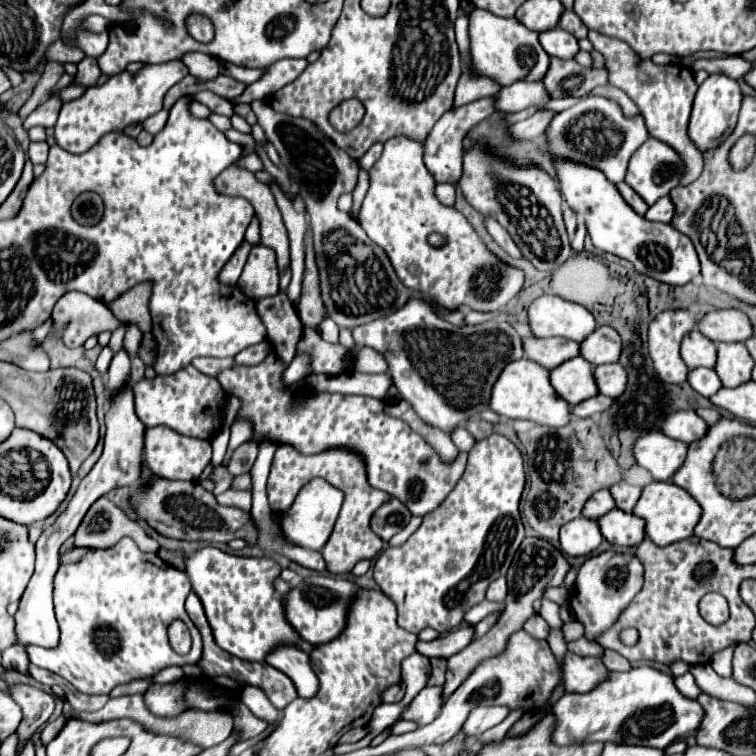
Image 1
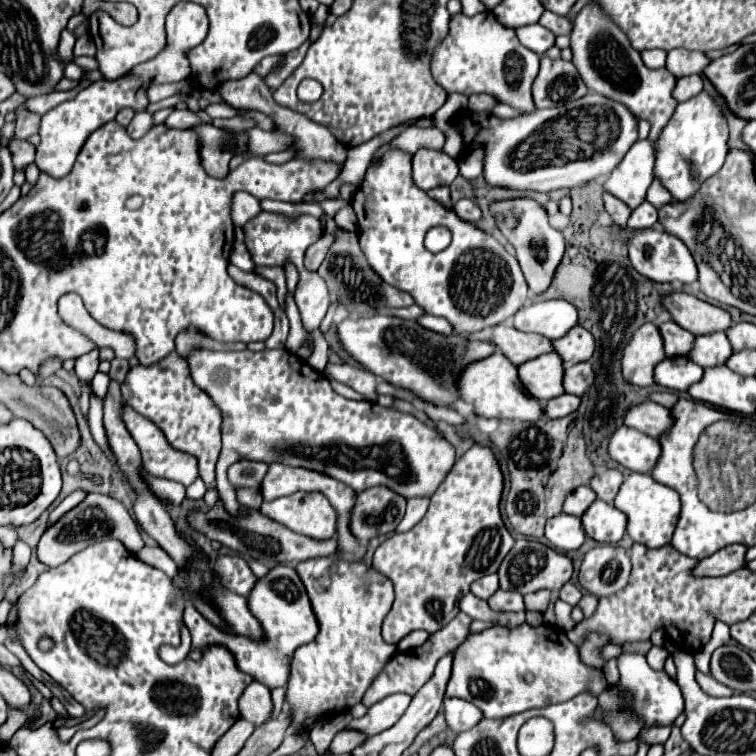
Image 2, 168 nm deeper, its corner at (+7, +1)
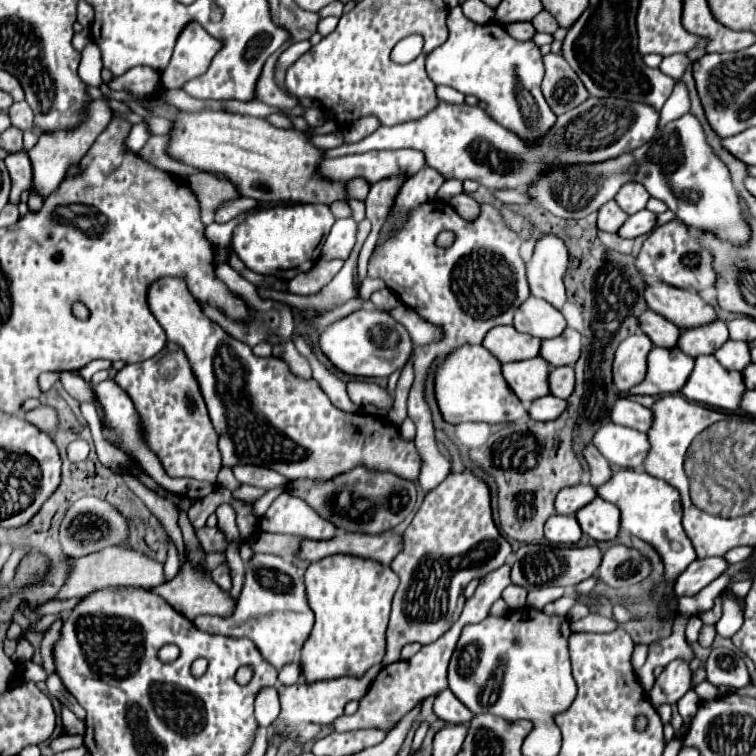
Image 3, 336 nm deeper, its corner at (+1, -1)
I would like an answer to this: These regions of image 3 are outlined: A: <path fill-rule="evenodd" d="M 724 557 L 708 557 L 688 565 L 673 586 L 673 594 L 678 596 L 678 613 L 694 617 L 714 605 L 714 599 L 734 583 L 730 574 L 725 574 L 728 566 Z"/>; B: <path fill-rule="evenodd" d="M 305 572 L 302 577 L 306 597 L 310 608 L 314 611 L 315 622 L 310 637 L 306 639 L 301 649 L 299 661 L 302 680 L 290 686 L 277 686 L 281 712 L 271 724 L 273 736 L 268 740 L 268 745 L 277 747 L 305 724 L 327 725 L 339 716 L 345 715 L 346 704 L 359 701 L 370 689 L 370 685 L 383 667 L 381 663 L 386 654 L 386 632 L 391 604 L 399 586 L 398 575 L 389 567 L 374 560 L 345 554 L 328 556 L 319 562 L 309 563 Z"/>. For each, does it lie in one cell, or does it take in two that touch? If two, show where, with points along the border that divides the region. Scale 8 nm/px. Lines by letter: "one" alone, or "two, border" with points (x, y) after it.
A: two, border (724, 574), (722, 573), (716, 577), (696, 594), (678, 597)
B: two, border (380, 665), (375, 664), (360, 677), (346, 675), (312, 683), (305, 683), (301, 680)

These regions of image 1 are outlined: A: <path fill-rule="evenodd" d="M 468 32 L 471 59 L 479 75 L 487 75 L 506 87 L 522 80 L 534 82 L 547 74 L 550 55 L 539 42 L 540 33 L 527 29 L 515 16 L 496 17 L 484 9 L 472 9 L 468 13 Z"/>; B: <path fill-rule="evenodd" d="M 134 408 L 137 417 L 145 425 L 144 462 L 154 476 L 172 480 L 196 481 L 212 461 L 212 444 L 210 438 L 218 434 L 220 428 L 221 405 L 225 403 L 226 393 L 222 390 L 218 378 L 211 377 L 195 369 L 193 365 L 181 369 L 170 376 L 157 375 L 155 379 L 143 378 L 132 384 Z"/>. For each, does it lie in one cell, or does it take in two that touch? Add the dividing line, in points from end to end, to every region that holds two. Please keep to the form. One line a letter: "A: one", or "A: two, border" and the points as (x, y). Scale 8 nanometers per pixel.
A: one
B: two, border (146, 428), (163, 424), (181, 434), (209, 440)

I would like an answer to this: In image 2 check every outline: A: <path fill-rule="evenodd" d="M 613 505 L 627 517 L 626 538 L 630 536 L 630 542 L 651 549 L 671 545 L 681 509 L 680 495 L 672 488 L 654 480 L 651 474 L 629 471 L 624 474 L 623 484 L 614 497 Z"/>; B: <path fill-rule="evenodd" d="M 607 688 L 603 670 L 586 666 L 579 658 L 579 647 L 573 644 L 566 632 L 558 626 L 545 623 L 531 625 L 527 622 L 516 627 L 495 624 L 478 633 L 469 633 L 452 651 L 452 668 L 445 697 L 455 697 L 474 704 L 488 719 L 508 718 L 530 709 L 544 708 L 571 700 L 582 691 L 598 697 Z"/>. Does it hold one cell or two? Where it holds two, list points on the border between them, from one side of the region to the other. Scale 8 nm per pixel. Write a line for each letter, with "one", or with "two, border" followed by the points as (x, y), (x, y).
A: one
B: one

